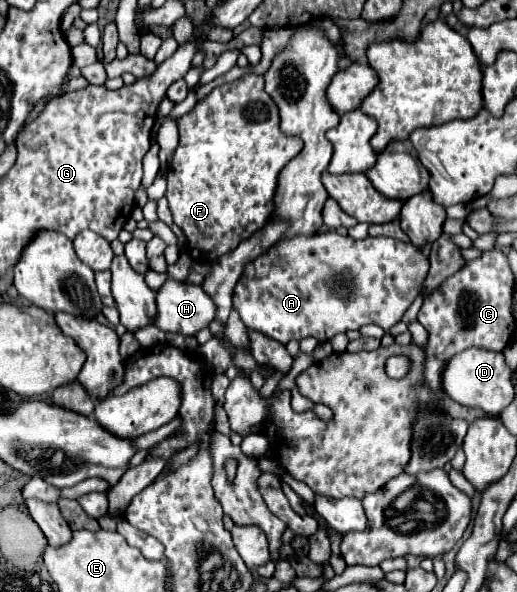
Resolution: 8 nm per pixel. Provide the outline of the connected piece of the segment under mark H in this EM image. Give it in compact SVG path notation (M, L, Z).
M169 279L157 291L157 327L195 337L217 317L217 305L199 285Z

